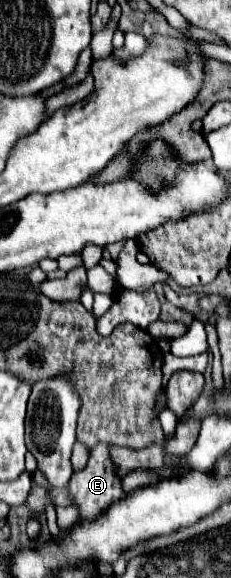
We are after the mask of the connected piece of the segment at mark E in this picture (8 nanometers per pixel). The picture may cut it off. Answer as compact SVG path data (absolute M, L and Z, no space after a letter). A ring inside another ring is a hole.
M100 443L90 451L88 465L80 471L74 471L70 479L70 499L72 505L78 507L78 519L76 523L82 523L82 519L94 519L94 515L100 515L106 511L104 507L110 507L110 503L116 503L118 499L124 499L126 491L122 489L122 477L116 473L116 465L110 457L110 445Z

